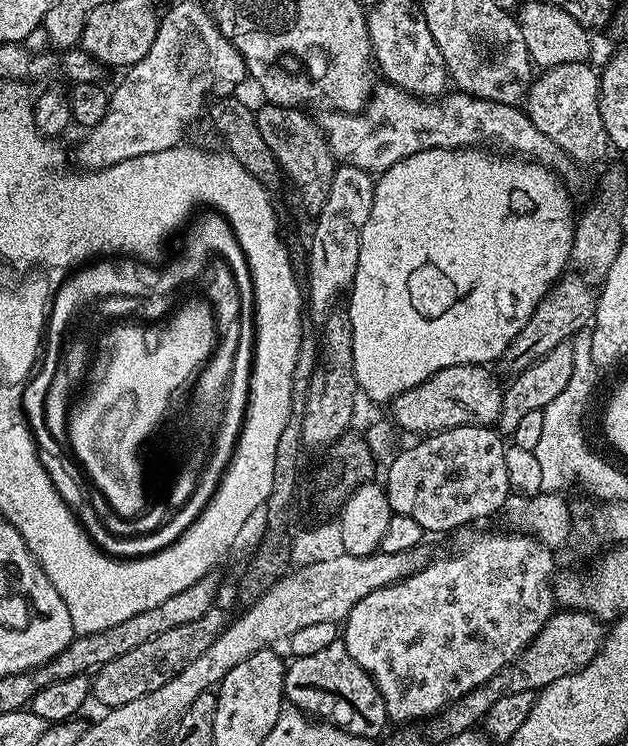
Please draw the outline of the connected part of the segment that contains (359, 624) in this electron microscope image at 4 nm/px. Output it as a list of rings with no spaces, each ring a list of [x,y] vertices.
[[[511,531],[476,536],[453,556],[429,559],[424,567],[404,580],[366,594],[366,598],[350,610],[342,624],[342,642],[354,662],[372,675],[372,681],[382,694],[389,721],[400,726],[416,722],[412,720],[427,721],[455,700],[492,680],[524,653],[528,643],[557,611],[553,549],[535,536]]]

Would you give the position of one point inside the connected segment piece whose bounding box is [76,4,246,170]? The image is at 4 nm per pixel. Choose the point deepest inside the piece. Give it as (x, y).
(149, 111)

